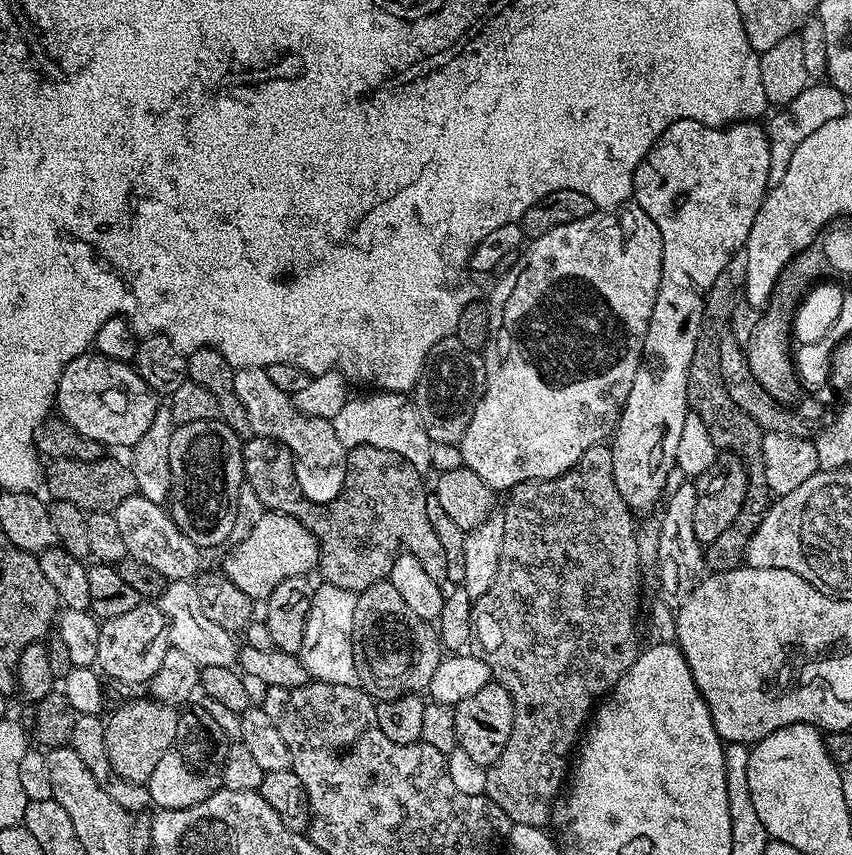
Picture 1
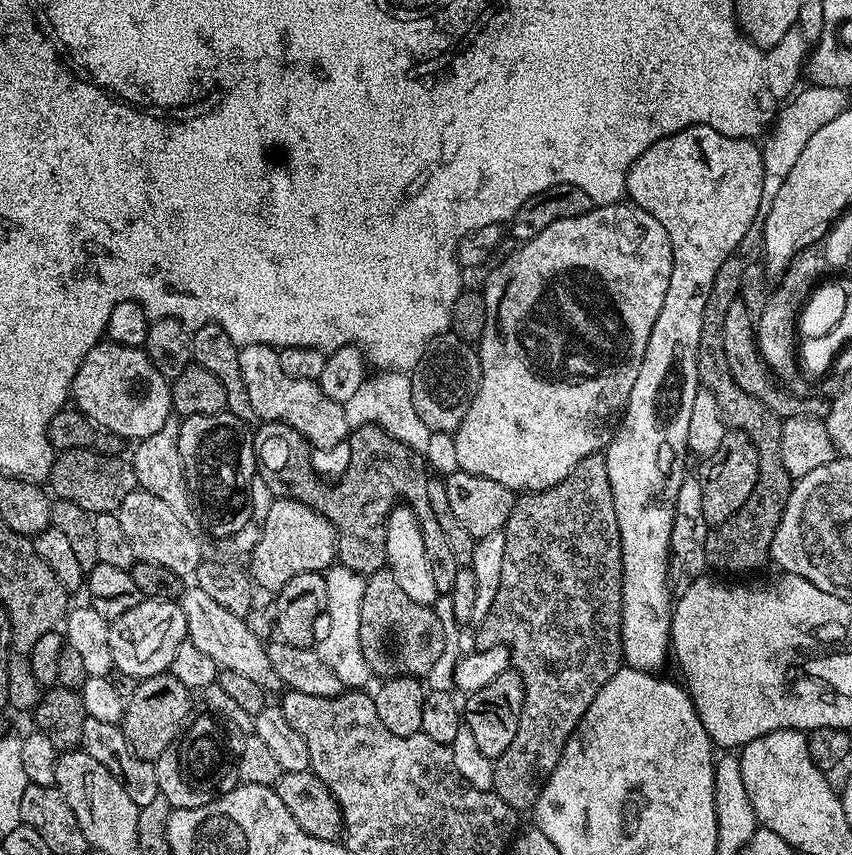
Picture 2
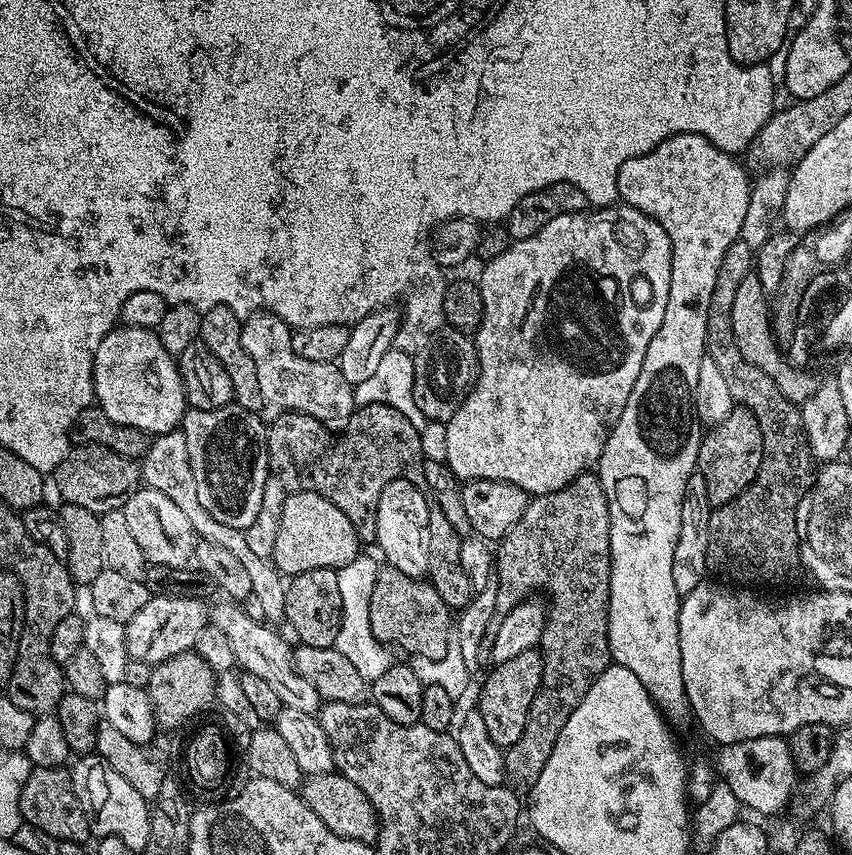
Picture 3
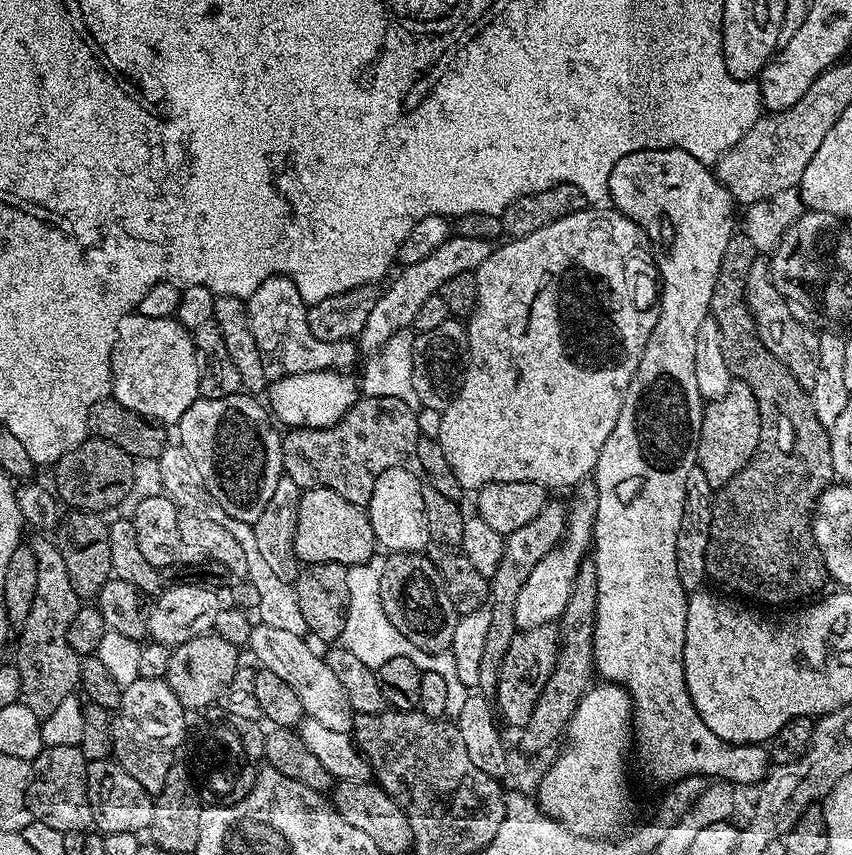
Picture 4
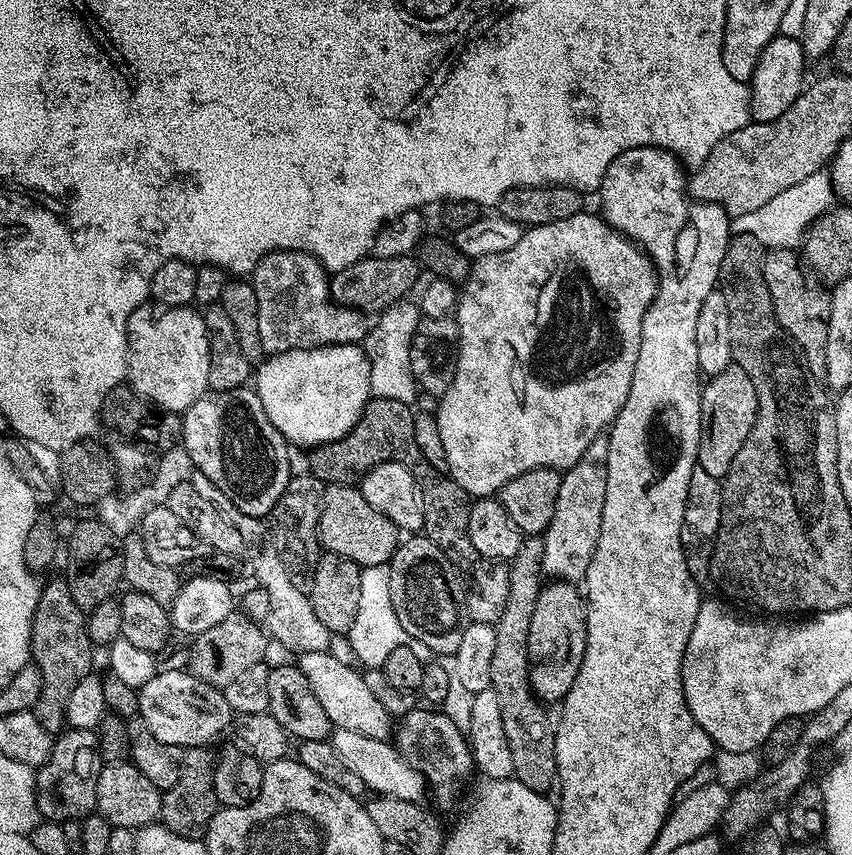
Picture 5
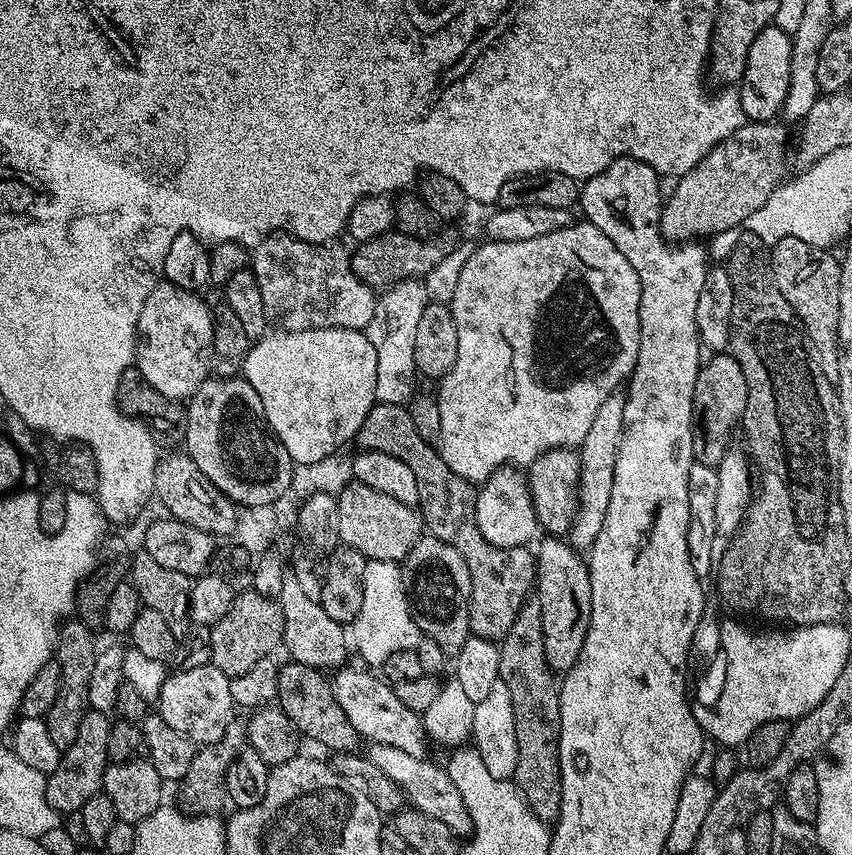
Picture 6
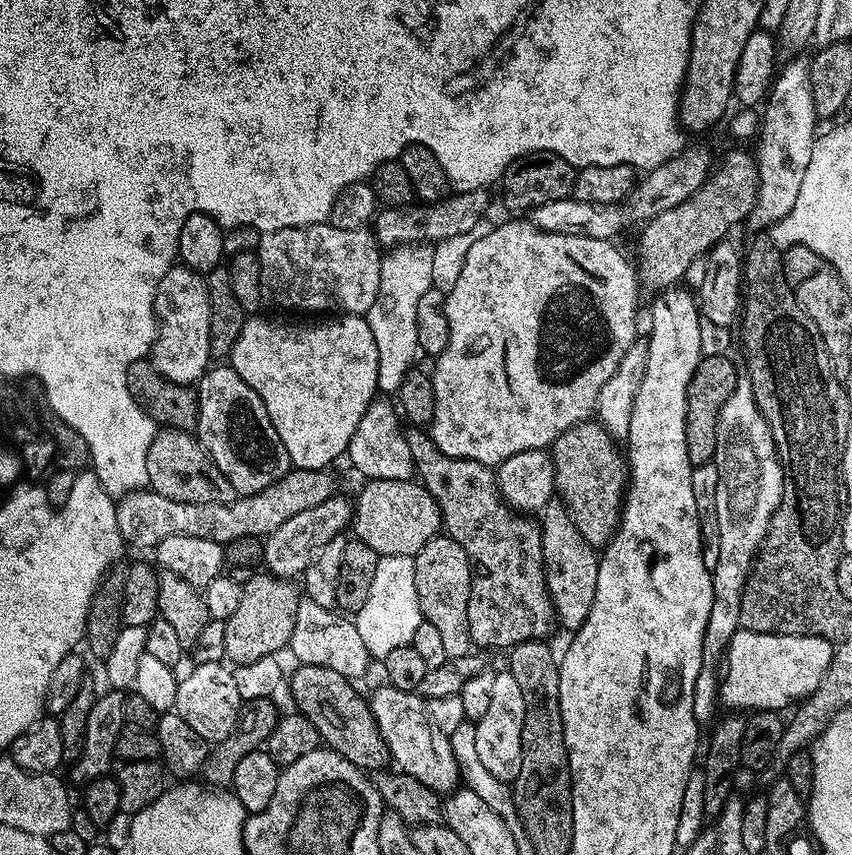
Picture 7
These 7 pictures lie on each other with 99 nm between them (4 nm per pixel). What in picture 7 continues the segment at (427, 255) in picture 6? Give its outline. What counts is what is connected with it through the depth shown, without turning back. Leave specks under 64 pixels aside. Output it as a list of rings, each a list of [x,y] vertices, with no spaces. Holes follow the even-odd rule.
[[[475,188],[469,192],[457,191],[443,200],[414,202],[406,207],[383,207],[372,222],[376,241],[381,247],[393,248],[413,243],[437,244],[446,238],[454,238],[454,234],[466,234],[466,230],[478,226],[478,222],[489,215],[488,194]]]

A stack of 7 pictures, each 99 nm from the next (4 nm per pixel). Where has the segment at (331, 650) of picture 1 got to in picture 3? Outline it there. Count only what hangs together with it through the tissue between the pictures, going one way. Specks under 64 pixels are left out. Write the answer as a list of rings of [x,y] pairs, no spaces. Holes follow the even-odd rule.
[[[367,554],[356,556],[354,562],[346,562],[346,566],[338,569],[338,591],[342,594],[342,618],[334,646],[349,660],[354,670],[358,670],[358,674],[362,674],[362,678],[369,682],[378,679],[394,663],[393,649],[380,643],[370,622],[370,593],[374,591],[374,582],[378,578],[380,569],[381,565],[375,564]]]

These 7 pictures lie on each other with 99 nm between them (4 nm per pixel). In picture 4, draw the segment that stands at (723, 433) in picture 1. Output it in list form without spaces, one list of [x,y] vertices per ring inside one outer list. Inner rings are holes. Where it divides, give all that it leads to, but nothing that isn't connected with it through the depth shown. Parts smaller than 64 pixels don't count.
[[[734,234],[726,242],[726,254],[718,266],[718,278],[714,282],[714,294],[710,298],[711,315],[718,322],[722,333],[722,354],[733,377],[754,390],[754,398],[760,411],[760,436],[758,450],[728,485],[715,493],[712,501],[710,542],[706,546],[706,570],[709,577],[749,601],[761,600],[764,604],[792,604],[795,600],[807,601],[826,581],[824,559],[812,533],[812,513],[816,501],[833,483],[832,459],[828,429],[818,422],[809,389],[804,388],[790,374],[790,370],[778,357],[770,354],[756,333],[748,306],[746,289],[750,266],[758,259],[754,242],[742,234]]]

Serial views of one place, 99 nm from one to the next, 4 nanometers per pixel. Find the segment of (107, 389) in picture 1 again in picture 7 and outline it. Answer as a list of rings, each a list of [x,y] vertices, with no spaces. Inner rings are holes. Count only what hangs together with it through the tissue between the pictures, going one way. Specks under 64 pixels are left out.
[[[179,262],[158,282],[154,298],[156,326],[150,359],[175,384],[195,385],[210,367],[210,294],[207,279]]]

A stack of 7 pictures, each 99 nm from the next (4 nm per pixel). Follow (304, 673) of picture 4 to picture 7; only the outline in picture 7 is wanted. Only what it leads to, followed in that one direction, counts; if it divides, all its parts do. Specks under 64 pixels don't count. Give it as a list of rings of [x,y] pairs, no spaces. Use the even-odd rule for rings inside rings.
[[[391,686],[383,687],[370,696],[370,705],[374,722],[388,747],[391,763],[399,771],[413,775],[437,794],[451,793],[459,785],[460,768],[449,744],[449,735],[438,728],[423,696]]]

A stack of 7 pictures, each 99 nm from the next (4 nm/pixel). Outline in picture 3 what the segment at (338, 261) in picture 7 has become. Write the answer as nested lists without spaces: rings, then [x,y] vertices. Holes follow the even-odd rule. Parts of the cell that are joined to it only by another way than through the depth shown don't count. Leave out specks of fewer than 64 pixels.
[[[263,310],[252,313],[241,323],[242,347],[246,354],[250,354],[250,362],[258,370],[258,390],[262,398],[269,404],[277,404],[277,409],[286,412],[301,412],[315,420],[321,420],[326,426],[343,425],[357,409],[356,394],[353,385],[342,378],[339,367],[335,363],[320,363],[308,361],[294,352],[292,345],[293,329],[282,318],[278,318],[272,312]]]

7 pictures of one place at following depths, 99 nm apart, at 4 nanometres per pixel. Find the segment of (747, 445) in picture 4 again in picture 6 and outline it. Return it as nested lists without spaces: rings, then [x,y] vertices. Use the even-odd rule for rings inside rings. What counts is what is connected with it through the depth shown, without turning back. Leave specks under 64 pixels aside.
[[[712,354],[701,363],[700,373],[694,382],[692,399],[692,458],[695,463],[711,468],[719,468],[722,458],[730,451],[728,435],[732,427],[744,418],[748,387],[742,366],[730,354]]]

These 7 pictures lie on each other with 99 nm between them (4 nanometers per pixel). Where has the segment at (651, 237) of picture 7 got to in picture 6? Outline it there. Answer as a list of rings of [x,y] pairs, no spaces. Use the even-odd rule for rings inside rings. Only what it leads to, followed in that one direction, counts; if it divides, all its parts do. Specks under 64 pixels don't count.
[[[745,122],[737,132],[730,134],[694,170],[675,181],[676,189],[667,193],[660,210],[660,233],[669,242],[696,242],[700,236],[720,236],[731,228],[739,229],[754,214],[754,210],[762,210],[770,198],[770,194],[779,188],[784,176],[784,155],[788,152],[788,132],[780,122]]]

